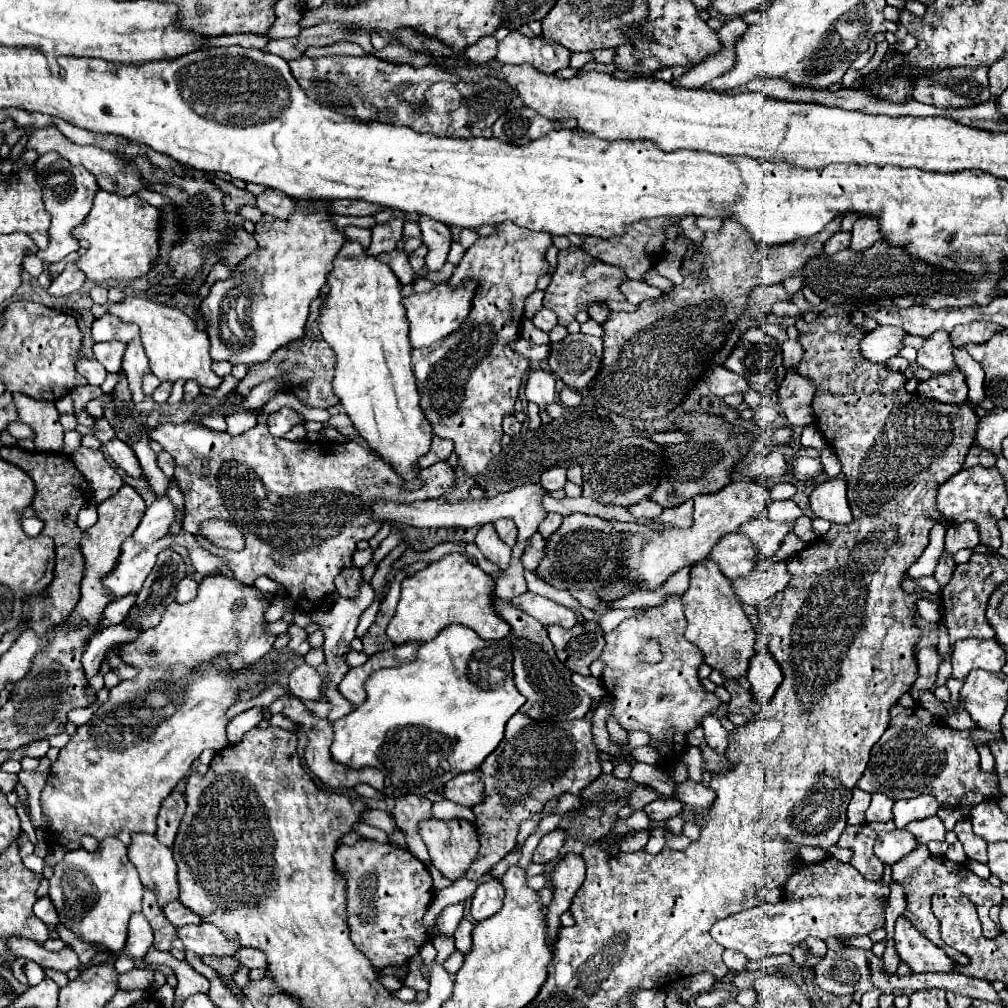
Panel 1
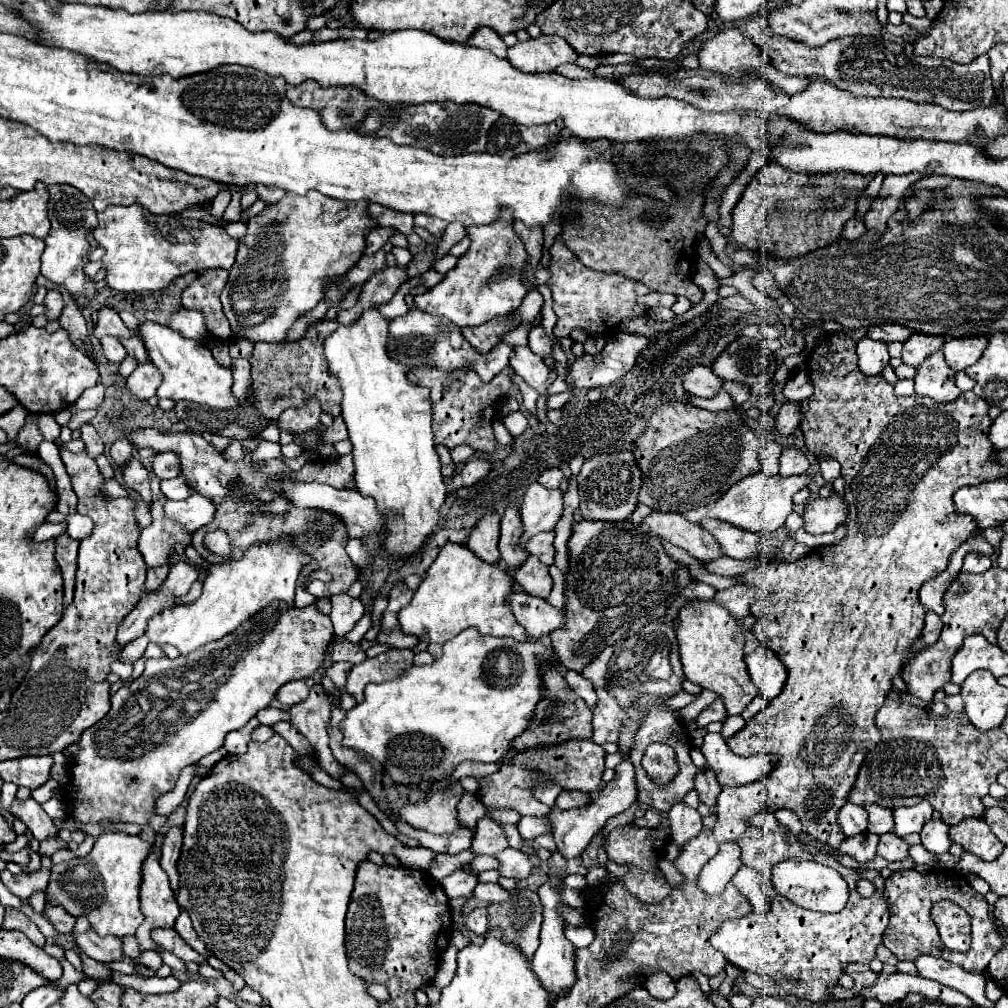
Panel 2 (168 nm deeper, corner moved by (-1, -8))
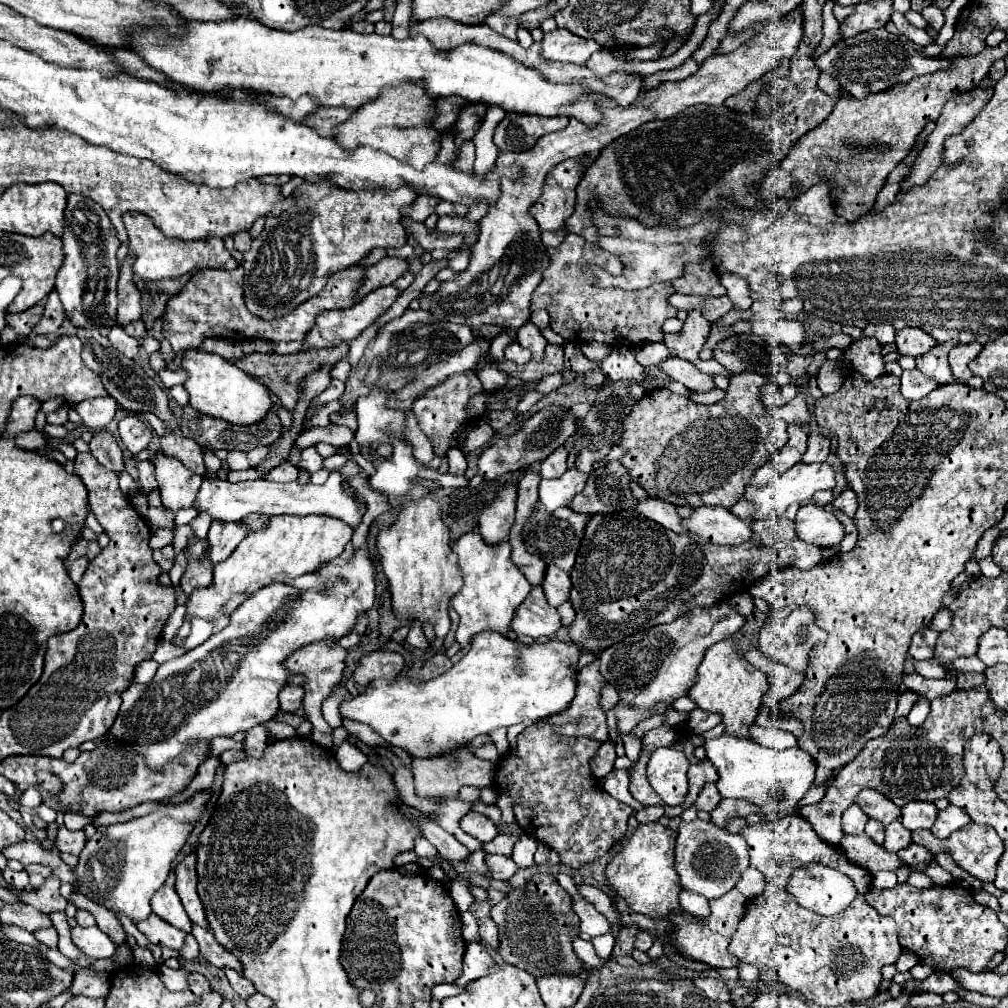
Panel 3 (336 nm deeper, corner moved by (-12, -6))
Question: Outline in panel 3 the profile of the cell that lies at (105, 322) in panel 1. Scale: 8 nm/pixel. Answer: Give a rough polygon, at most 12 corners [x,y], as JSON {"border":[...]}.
{"border":[[132,261],[118,279],[120,327],[140,319],[140,291],[132,281]]}

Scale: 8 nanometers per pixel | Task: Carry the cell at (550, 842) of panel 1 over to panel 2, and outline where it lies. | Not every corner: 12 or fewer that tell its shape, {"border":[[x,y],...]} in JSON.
{"border":[[517,849],[495,855],[501,877],[525,879],[533,873],[527,855]]}

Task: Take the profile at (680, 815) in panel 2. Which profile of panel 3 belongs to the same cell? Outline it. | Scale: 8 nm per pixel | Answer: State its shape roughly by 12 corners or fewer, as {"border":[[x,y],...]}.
{"border":[[682,821],[682,887],[716,899],[750,867],[748,843],[712,821]]}

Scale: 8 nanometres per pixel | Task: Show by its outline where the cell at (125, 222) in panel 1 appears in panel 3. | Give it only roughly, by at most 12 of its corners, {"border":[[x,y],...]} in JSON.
{"border":[[140,211],[122,215],[134,275],[158,281],[234,269],[224,239],[164,237]]}

